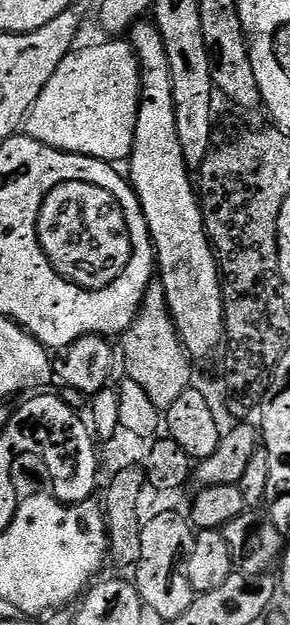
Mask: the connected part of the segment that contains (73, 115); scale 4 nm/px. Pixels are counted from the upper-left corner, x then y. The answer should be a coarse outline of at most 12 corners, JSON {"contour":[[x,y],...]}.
{"contour":[[128,40],[70,50],[26,135],[110,164],[132,143],[141,73]]}

